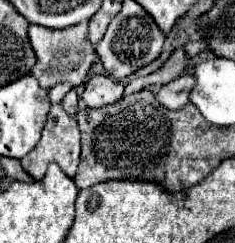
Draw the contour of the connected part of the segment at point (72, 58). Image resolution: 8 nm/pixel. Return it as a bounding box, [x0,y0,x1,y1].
[29,21,97,89]

